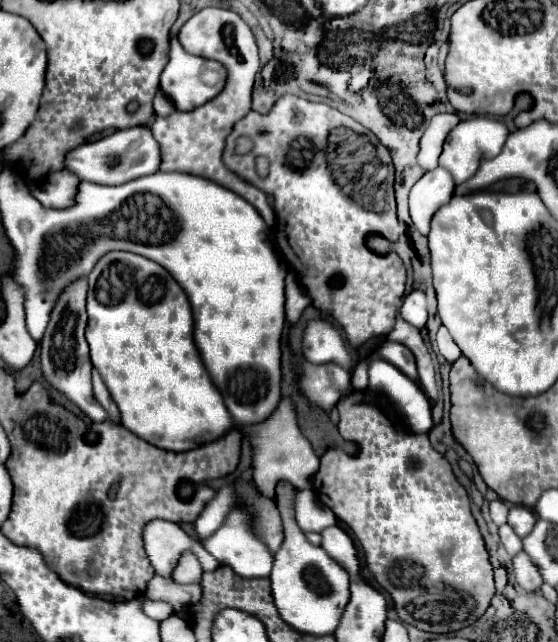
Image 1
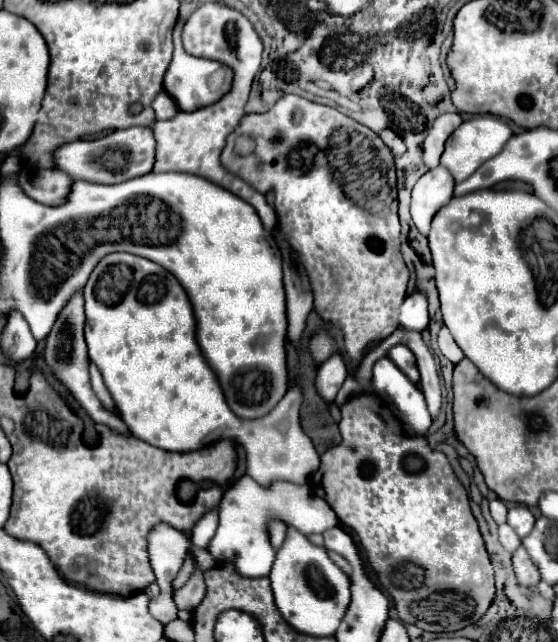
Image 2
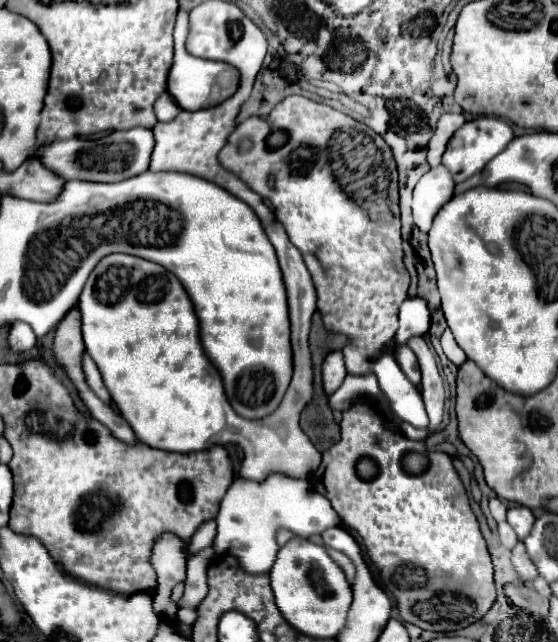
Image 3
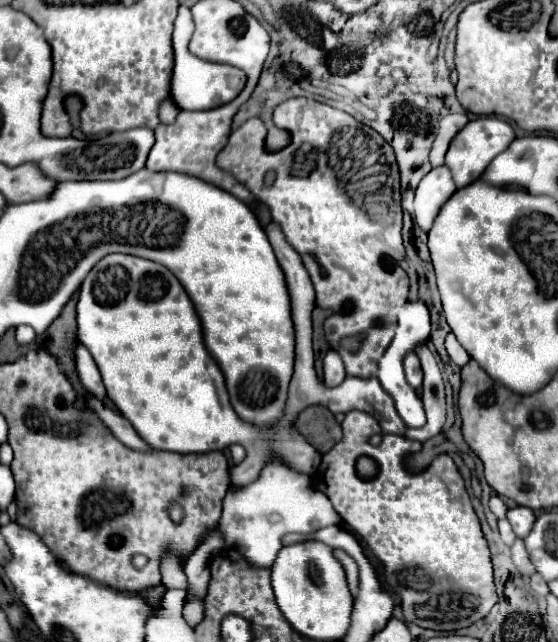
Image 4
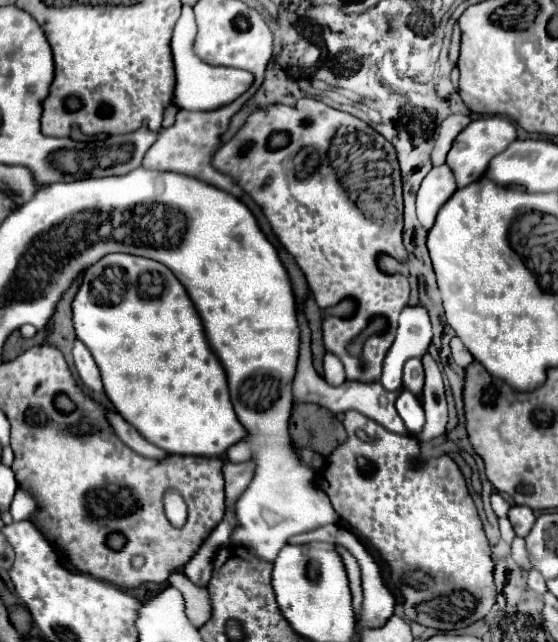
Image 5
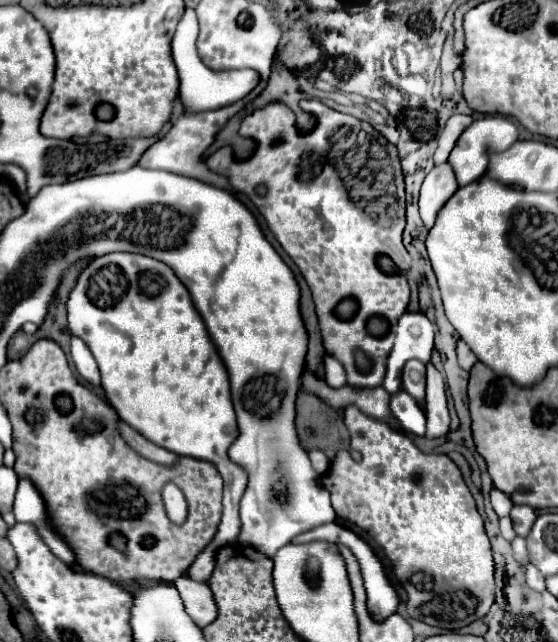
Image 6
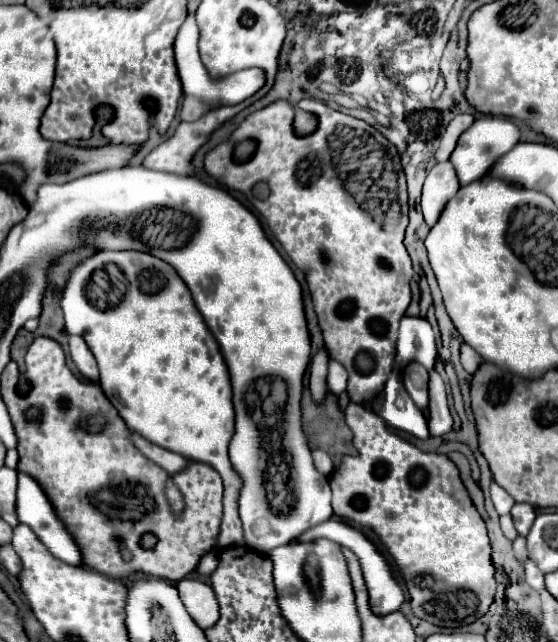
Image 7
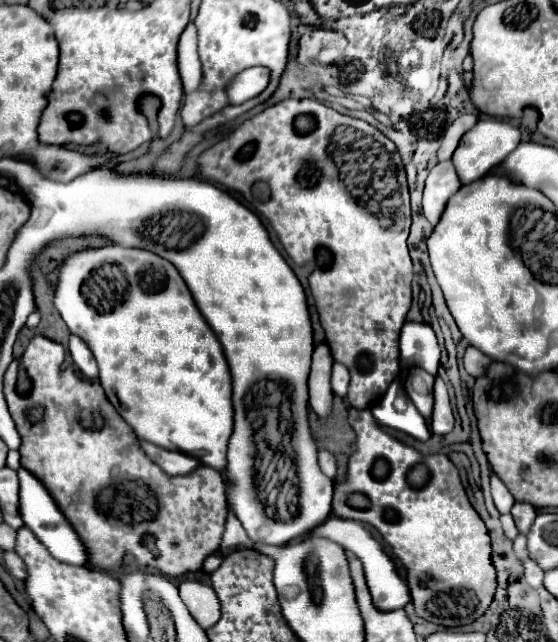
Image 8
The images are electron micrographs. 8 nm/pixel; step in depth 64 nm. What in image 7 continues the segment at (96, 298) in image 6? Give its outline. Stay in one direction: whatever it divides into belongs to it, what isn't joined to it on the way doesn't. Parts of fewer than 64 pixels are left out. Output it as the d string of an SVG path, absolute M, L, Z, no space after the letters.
M96 252L92 258L84 260L80 266L76 266L70 274L70 280L62 292L62 300L60 304L64 306L64 312L66 312L66 330L68 334L78 334L86 340L88 348L92 350L96 362L98 362L98 368L100 368L100 388L104 390L106 398L112 402L112 406L118 410L118 414L124 418L126 426L134 432L138 432L140 436L144 436L146 440L150 440L152 444L158 444L166 450L172 450L176 454L182 454L184 458L192 458L196 462L206 462L210 464L212 468L218 470L218 474L222 476L224 480L224 518L222 518L222 526L220 526L220 536L218 536L218 544L214 550L210 550L208 554L204 554L196 566L196 572L200 576L210 576L216 566L218 566L218 552L228 548L228 546L234 546L234 544L244 544L244 538L242 538L242 522L240 522L240 516L238 516L238 496L240 496L240 486L242 486L242 478L240 474L232 468L230 460L228 460L228 442L232 440L234 436L234 408L232 408L232 390L230 390L230 374L228 374L228 368L224 364L224 358L220 354L220 348L212 336L212 332L208 330L208 326L204 324L204 318L200 316L200 312L196 310L194 302L192 302L192 296L186 288L186 284L180 280L180 276L176 274L176 270L162 262L160 258L154 258L150 254L144 254L144 252Z

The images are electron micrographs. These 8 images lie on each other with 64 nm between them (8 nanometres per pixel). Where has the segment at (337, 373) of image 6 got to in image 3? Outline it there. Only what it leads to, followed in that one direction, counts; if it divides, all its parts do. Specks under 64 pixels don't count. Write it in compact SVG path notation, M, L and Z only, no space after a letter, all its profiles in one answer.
M330 352L324 358L324 366L322 366L322 388L326 394L336 392L336 388L342 386L344 378L346 378L346 366L344 366L344 358L342 352Z

